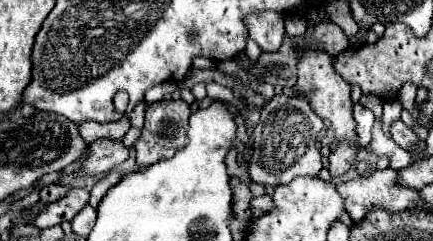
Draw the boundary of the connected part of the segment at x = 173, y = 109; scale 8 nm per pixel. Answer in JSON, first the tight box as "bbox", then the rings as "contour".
{"bbox":[135,101,189,167],"contour":[[[167,101],[153,103],[145,111],[145,127],[141,129],[141,137],[135,141],[137,149],[137,165],[149,167],[161,159],[169,159],[187,143],[187,127],[189,127],[189,105],[185,101]]]}

